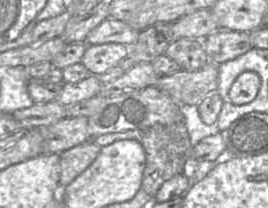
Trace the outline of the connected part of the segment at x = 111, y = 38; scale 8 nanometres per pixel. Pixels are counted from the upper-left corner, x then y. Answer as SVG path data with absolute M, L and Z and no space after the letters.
M109 17L89 32L85 44L121 43L129 47L138 40L140 32L124 21Z

